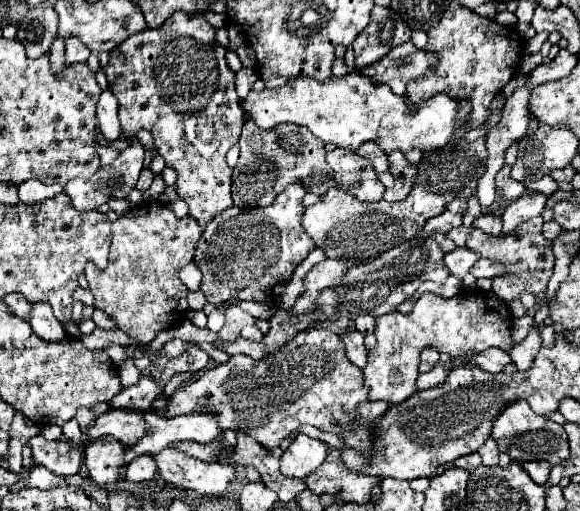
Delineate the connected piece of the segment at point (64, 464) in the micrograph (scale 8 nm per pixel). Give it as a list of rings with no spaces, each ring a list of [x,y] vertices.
[[[36,435],[28,441],[36,465],[44,465],[56,475],[76,475],[80,471],[80,447],[68,441],[48,441]]]

